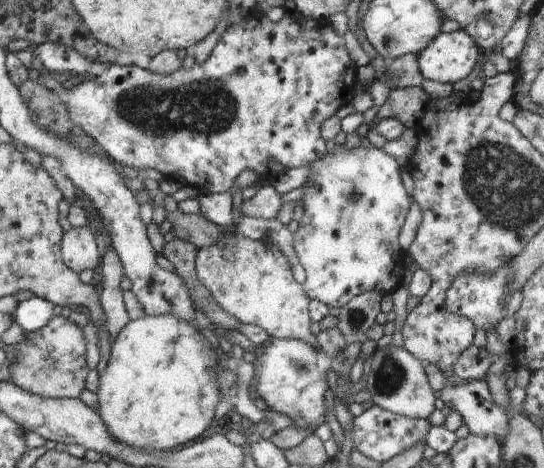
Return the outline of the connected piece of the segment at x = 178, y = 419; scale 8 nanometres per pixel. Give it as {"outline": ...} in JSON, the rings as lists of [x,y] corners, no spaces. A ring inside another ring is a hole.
{"outline":[[[145,315],[127,323],[111,344],[110,361],[102,376],[99,376],[98,393],[96,393],[98,406],[100,406],[97,413],[104,421],[106,428],[110,431],[111,437],[114,437],[115,441],[129,446],[132,449],[150,449],[157,451],[171,451],[174,450],[176,446],[182,446],[182,444],[186,445],[190,440],[201,438],[202,434],[204,434],[206,429],[212,424],[214,413],[216,412],[216,404],[221,400],[221,388],[217,383],[217,372],[215,371],[216,362],[213,357],[214,352],[216,352],[216,350],[214,350],[210,342],[205,339],[205,336],[200,331],[200,328],[197,327],[197,324],[192,324],[190,321],[180,318],[178,315]]]}

